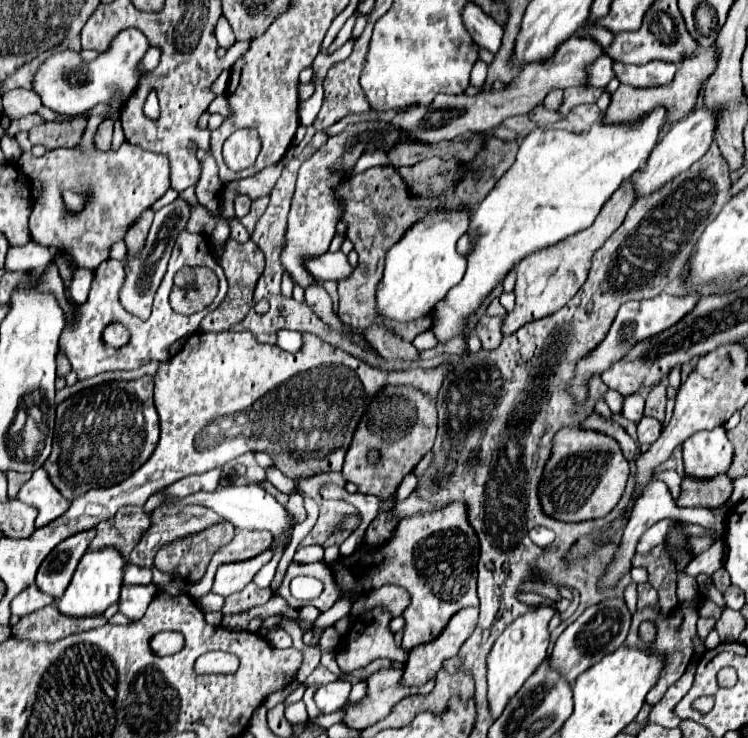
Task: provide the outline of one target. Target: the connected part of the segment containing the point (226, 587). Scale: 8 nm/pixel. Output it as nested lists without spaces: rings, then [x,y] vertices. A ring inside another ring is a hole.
[[[272,548],[262,552],[260,556],[254,556],[254,560],[242,560],[242,564],[222,564],[216,572],[216,580],[212,586],[214,594],[230,596],[234,592],[244,590],[248,582],[252,582],[254,574],[272,558]]]

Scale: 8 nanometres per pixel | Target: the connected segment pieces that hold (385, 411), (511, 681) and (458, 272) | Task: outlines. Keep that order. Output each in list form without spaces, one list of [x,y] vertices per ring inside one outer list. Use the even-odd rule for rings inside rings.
[[[386,386],[370,404],[364,414],[364,418],[358,424],[358,432],[354,434],[354,440],[346,452],[342,476],[346,482],[354,482],[362,494],[374,494],[378,498],[392,496],[402,482],[404,476],[408,476],[418,460],[432,448],[436,440],[436,404],[430,396],[422,396],[422,392],[416,392],[414,388],[404,388],[404,386]],[[370,448],[378,448],[382,454],[382,460],[376,466],[370,466],[366,460],[366,452]]]
[[[542,604],[534,612],[528,612],[516,618],[494,642],[488,654],[488,708],[490,708],[492,720],[496,720],[504,712],[510,698],[516,696],[516,692],[524,686],[524,682],[546,660],[546,648],[550,638],[548,622],[552,616],[554,616],[554,610],[548,604]]]
[[[458,210],[448,214],[436,214],[414,224],[402,236],[398,246],[392,246],[388,250],[384,278],[378,282],[376,288],[376,308],[382,318],[390,318],[396,322],[412,322],[428,316],[436,302],[442,300],[446,292],[462,280],[466,272],[466,260],[464,256],[458,256],[456,242],[468,230],[468,222],[468,212]]]

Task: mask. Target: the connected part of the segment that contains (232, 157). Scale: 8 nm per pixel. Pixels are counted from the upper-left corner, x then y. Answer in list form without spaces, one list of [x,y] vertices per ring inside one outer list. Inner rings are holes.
[[[244,128],[231,134],[225,141],[223,158],[226,163],[229,163],[227,166],[230,169],[240,171],[254,164],[258,152],[260,152],[258,132],[254,132],[252,128]]]

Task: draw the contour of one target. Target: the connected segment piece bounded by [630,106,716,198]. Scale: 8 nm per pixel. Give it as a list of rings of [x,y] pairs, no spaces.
[[[702,106],[700,110],[691,112],[672,124],[670,130],[662,136],[662,142],[658,142],[658,148],[654,148],[654,152],[650,154],[642,172],[636,172],[630,178],[634,192],[636,192],[636,198],[654,194],[654,190],[660,190],[664,184],[674,180],[678,174],[686,172],[710,148],[714,126],[716,126],[714,124],[714,112],[706,110],[706,106]]]

